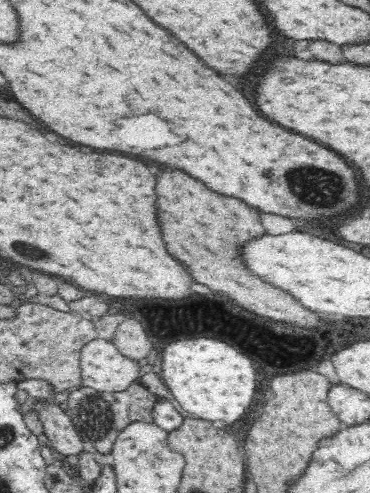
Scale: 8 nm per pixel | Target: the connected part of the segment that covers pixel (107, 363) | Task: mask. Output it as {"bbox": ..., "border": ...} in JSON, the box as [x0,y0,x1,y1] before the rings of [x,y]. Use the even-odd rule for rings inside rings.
{"bbox":[80,338,140,393],"border":[[[101,338],[90,341],[80,351],[80,368],[82,385],[100,392],[113,393],[125,391],[133,382],[139,382],[140,378],[137,360],[123,355],[112,340]]]}

